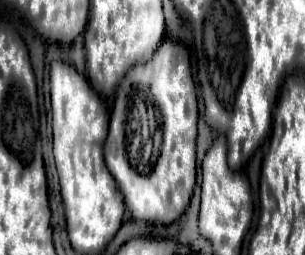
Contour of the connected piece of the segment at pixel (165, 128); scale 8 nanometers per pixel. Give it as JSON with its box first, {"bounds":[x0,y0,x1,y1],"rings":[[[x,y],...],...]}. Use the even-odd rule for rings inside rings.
{"bounds":[104,37,198,223],"rings":[[[166,37],[152,59],[134,65],[116,87],[110,117],[110,133],[104,145],[104,161],[108,171],[124,195],[124,203],[136,221],[172,223],[176,221],[192,197],[196,185],[196,133],[198,133],[198,95],[192,79],[190,51],[180,41]]]}

